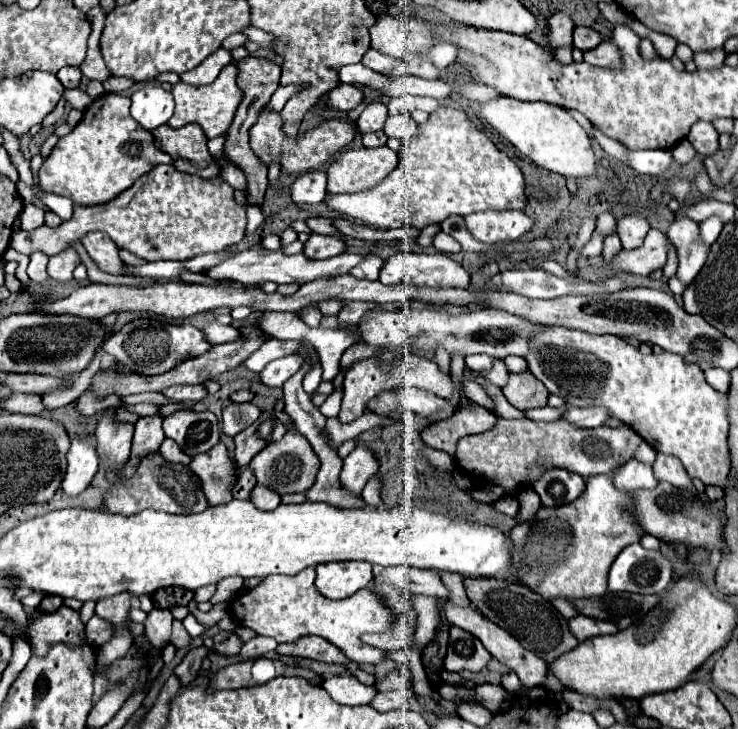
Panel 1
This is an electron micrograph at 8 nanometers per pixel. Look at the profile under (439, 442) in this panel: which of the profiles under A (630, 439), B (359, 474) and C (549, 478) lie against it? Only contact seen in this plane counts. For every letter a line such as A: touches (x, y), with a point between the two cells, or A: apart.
A: touches (472, 434)
B: apart
C: apart

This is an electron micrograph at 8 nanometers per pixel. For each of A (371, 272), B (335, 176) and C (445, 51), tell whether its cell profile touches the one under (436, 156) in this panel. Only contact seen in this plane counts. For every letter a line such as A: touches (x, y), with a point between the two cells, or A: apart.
A: apart
B: touches (371, 187)
C: apart

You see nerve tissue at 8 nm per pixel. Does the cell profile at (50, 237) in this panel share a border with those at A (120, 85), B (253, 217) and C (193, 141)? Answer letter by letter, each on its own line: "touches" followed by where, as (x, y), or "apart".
A: apart
B: touches (246, 220)
C: touches (192, 174)

